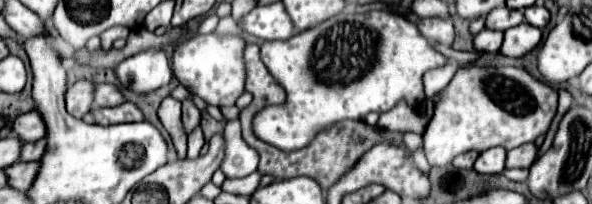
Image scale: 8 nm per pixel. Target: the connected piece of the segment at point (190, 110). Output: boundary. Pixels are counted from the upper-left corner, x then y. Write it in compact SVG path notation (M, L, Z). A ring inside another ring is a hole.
M187 98L183 100L183 126L187 132L191 132L201 120L201 110Z

